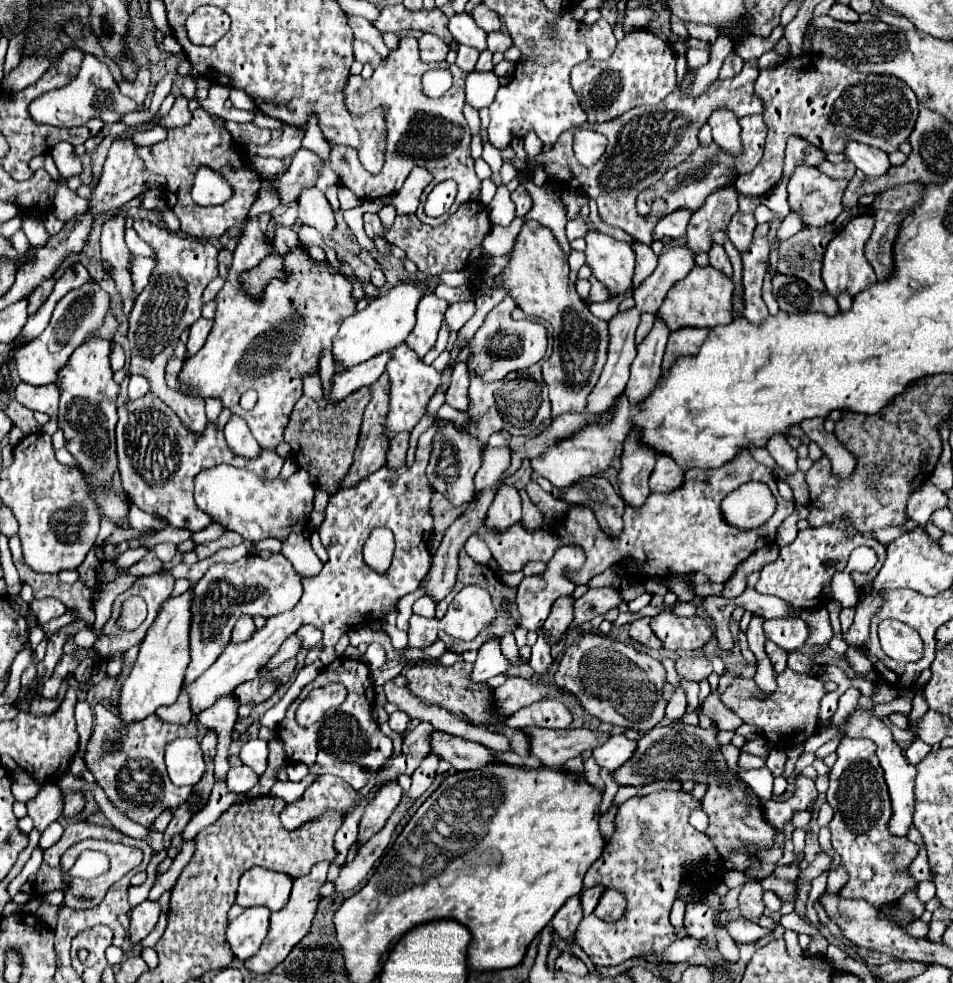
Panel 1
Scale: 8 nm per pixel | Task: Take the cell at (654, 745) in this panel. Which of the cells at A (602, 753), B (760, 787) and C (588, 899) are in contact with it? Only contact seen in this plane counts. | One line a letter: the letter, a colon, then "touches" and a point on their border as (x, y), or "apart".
A: touches (628, 758)
B: touches (741, 778)
C: apart

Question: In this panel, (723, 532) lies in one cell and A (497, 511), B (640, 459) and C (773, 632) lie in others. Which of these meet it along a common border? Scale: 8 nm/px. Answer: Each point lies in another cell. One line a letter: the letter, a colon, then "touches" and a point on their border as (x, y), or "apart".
A: touches (502, 530)
B: touches (639, 505)
C: apart

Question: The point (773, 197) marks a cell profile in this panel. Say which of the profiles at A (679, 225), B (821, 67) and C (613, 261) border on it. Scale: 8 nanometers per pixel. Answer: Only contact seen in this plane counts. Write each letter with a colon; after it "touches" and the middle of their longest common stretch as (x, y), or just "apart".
A: apart
B: touches (773, 186)
C: apart

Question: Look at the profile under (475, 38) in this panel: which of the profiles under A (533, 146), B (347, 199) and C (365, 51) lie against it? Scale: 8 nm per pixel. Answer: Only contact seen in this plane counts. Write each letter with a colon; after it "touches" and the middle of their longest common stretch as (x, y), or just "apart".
A: apart
B: apart
C: apart

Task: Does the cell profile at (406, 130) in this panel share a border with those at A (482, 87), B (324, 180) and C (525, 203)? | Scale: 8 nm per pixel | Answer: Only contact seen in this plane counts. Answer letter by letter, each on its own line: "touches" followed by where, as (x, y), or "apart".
A: touches (465, 89)
B: touches (331, 169)
C: apart

